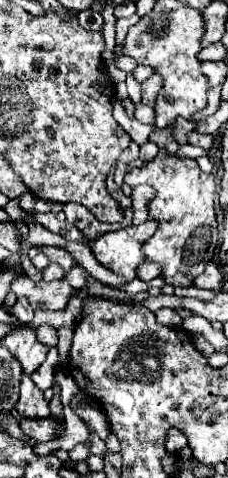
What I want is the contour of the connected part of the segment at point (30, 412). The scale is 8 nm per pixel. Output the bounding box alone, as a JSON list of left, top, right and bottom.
[16,375,50,419]

